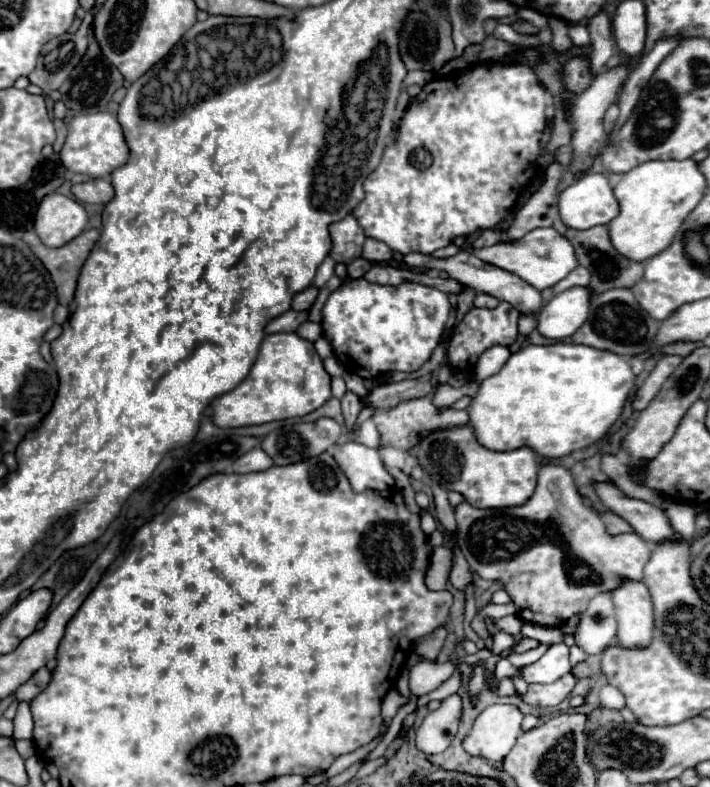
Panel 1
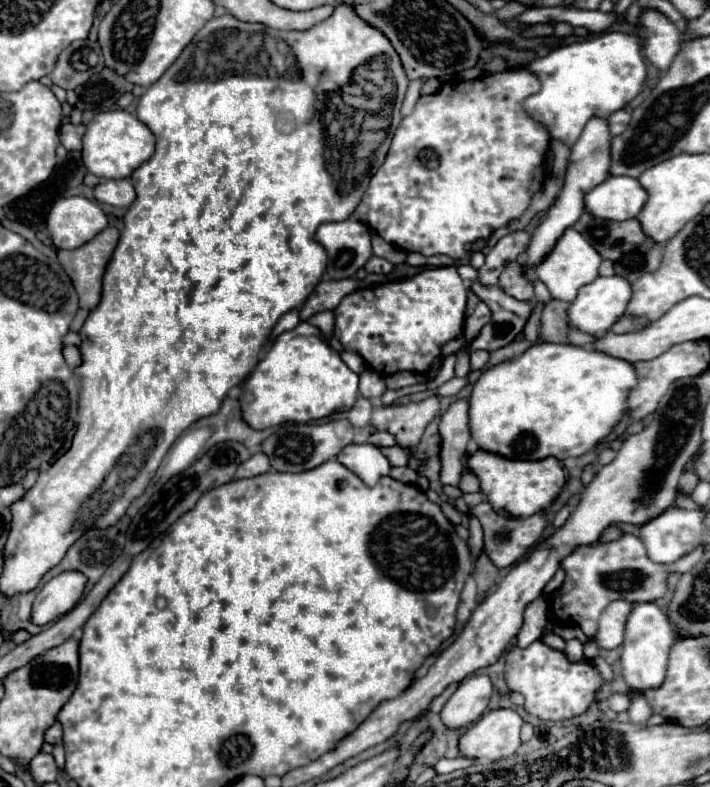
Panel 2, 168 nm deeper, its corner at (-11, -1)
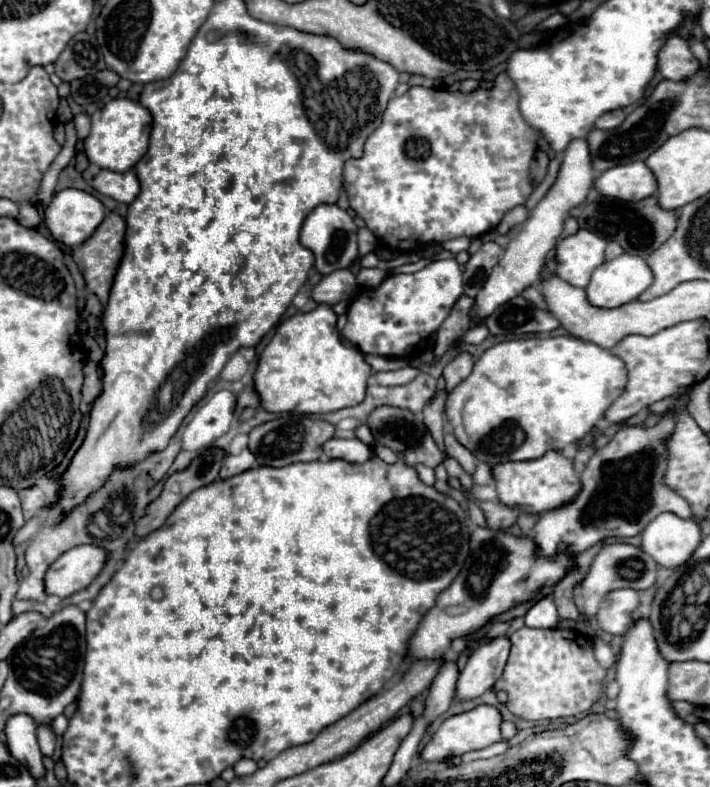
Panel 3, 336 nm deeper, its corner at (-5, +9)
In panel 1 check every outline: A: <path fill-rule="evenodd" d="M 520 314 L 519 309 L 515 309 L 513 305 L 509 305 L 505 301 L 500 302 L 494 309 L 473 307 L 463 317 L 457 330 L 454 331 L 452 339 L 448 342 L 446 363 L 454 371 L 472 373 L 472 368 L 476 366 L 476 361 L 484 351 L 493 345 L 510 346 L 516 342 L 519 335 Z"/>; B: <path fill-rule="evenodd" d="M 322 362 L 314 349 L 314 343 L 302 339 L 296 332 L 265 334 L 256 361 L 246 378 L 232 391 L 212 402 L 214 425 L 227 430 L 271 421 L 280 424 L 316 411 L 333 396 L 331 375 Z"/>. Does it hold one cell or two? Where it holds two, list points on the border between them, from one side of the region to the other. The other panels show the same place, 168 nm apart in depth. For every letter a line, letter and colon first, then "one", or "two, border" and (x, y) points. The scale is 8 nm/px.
A: one
B: one

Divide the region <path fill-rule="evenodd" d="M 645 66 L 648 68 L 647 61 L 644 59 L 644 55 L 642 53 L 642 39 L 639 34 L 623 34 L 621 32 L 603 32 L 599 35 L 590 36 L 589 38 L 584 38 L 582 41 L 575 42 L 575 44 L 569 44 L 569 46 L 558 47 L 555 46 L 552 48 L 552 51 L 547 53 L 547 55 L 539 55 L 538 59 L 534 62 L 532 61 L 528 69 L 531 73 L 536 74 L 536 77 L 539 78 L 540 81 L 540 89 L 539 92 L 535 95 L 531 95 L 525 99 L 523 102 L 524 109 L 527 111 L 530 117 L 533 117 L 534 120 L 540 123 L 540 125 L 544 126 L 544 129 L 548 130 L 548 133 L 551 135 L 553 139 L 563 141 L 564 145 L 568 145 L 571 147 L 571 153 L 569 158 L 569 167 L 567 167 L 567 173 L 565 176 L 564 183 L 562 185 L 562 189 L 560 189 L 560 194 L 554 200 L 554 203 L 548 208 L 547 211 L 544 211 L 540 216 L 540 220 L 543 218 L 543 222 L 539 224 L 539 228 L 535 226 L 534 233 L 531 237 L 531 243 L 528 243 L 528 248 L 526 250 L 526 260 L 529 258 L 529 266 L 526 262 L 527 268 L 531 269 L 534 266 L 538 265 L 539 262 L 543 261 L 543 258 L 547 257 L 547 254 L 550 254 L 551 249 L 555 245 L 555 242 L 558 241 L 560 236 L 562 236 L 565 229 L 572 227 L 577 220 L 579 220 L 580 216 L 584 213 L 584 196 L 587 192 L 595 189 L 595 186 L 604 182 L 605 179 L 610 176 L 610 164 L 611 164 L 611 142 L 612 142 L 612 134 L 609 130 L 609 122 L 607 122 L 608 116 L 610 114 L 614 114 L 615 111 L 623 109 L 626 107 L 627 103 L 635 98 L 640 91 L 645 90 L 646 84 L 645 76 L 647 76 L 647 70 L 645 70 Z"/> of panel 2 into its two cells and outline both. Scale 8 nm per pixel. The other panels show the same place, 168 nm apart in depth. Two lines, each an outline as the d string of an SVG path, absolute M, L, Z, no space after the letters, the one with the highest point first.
M608 31L569 46L555 46L528 66L529 71L539 78L540 89L525 99L524 109L548 130L553 139L572 147L590 118L607 119L645 90L645 66L648 68L639 34Z
M594 117L587 121L587 125L579 135L578 141L571 147L569 167L567 167L560 194L550 208L541 214L540 220L543 218L543 222L539 224L539 228L537 226L534 228L531 243L528 243L526 250L526 260L529 258L529 266L526 262L527 268L531 269L538 265L539 262L543 261L543 258L547 257L547 254L550 254L555 242L562 236L565 229L572 227L584 213L585 194L595 189L595 186L598 186L610 176L612 138L609 122L605 118Z

